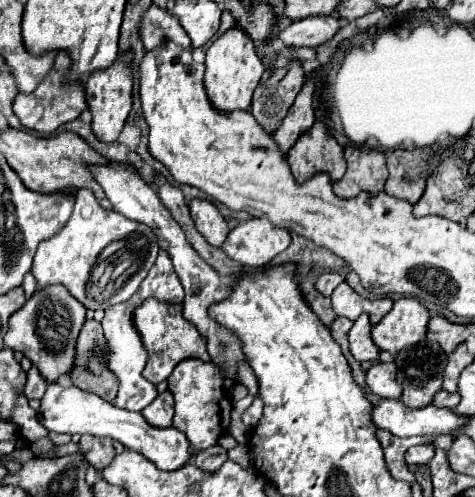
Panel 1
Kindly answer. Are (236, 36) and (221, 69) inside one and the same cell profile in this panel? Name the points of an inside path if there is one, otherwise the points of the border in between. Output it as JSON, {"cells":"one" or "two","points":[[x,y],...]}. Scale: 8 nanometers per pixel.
{"cells":"one","points":[[223,65]]}

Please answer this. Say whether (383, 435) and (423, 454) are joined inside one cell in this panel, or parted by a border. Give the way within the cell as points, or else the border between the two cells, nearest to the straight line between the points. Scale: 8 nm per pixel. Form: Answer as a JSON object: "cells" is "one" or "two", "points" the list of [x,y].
{"cells":"two","points":[[405,464],[404,457],[406,455],[406,452],[412,446],[422,445],[425,443],[433,443]]}

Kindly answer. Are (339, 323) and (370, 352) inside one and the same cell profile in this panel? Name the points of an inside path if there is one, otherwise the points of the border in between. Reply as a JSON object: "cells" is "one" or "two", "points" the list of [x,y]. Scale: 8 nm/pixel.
{"cells":"two","points":[[353,356],[349,347],[349,331],[352,329],[354,321]]}

